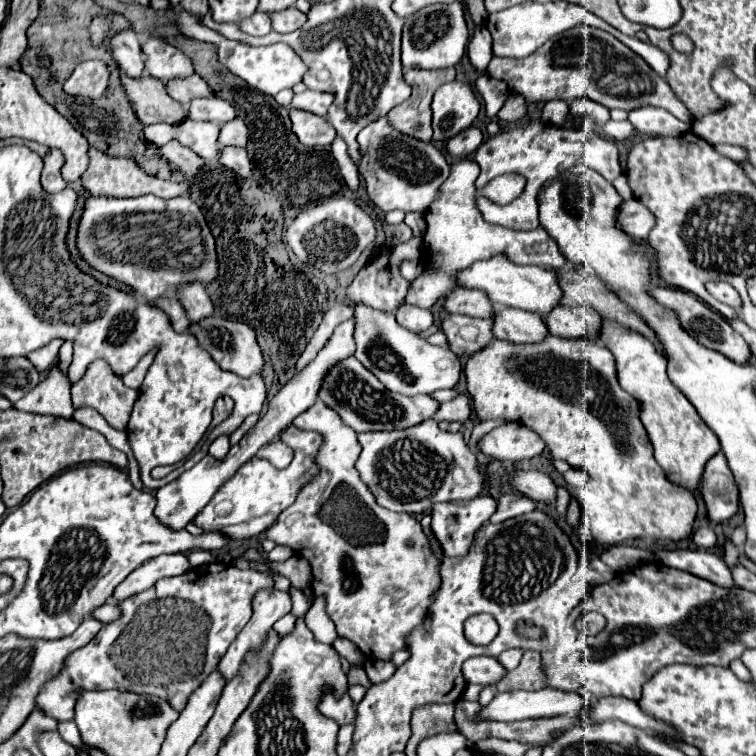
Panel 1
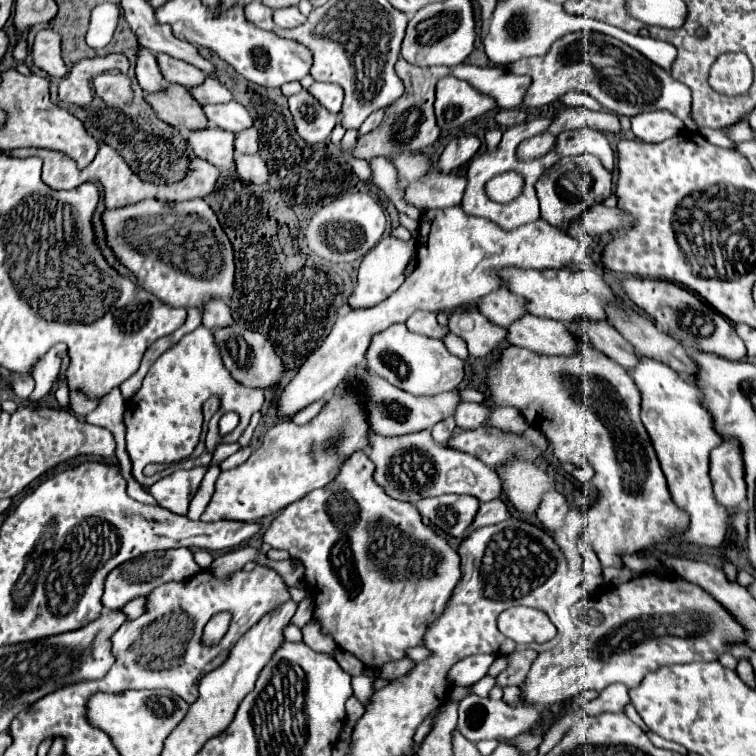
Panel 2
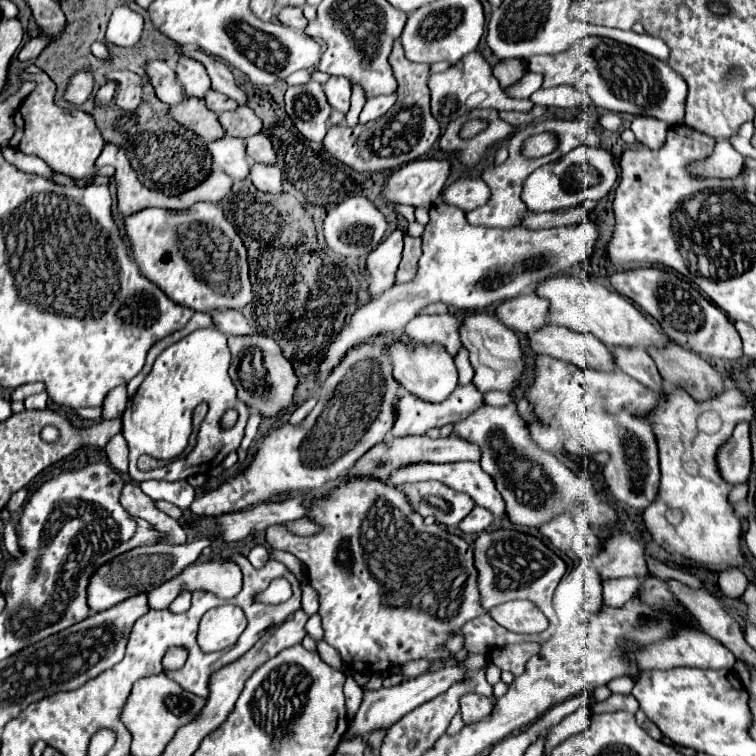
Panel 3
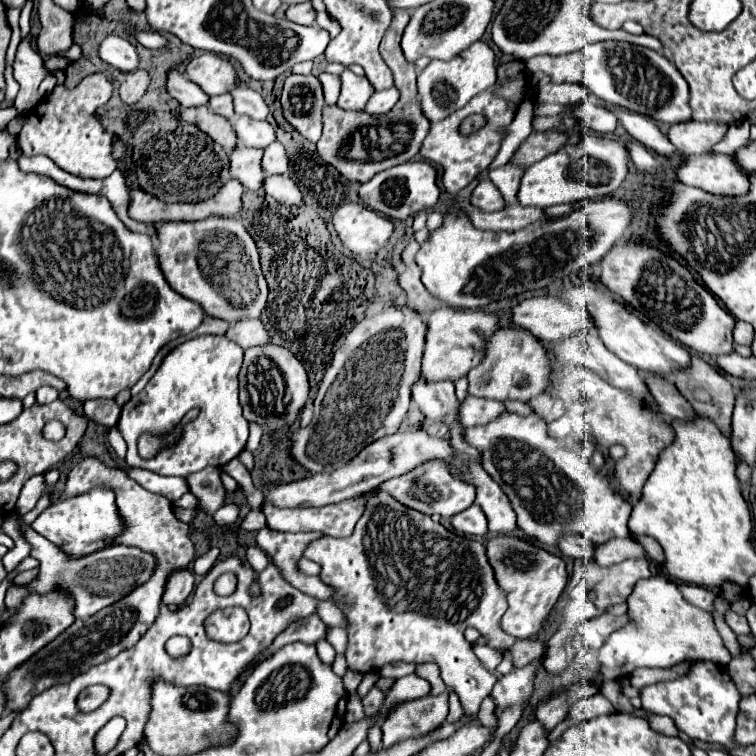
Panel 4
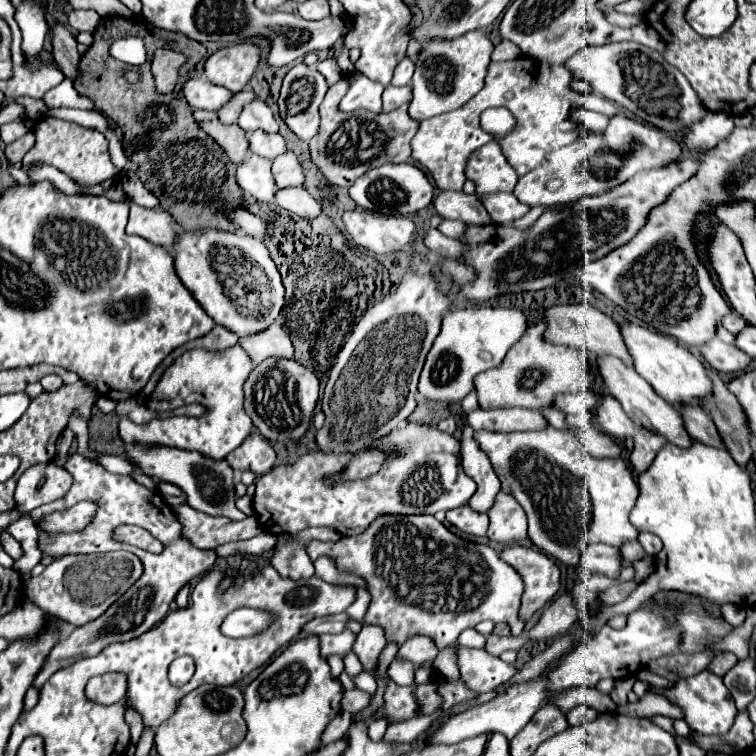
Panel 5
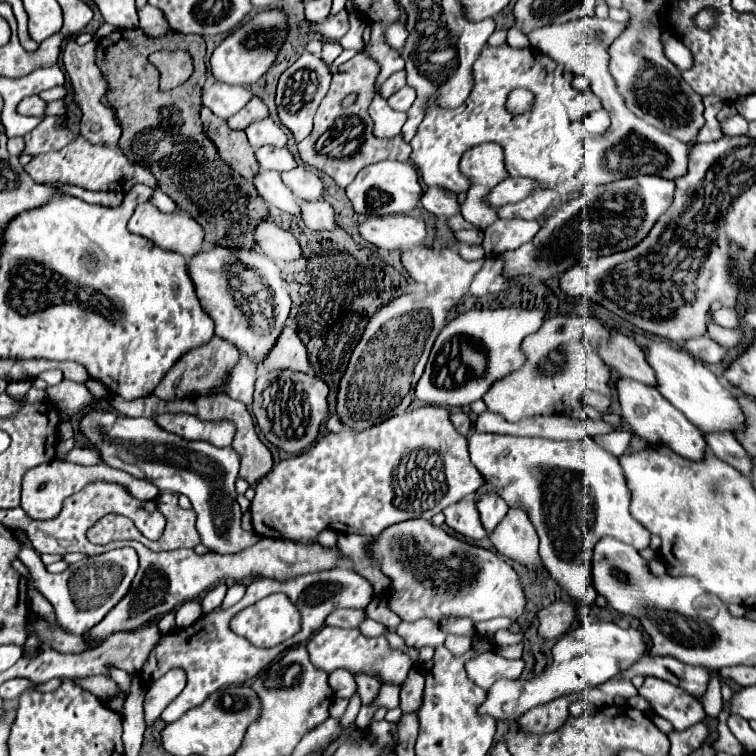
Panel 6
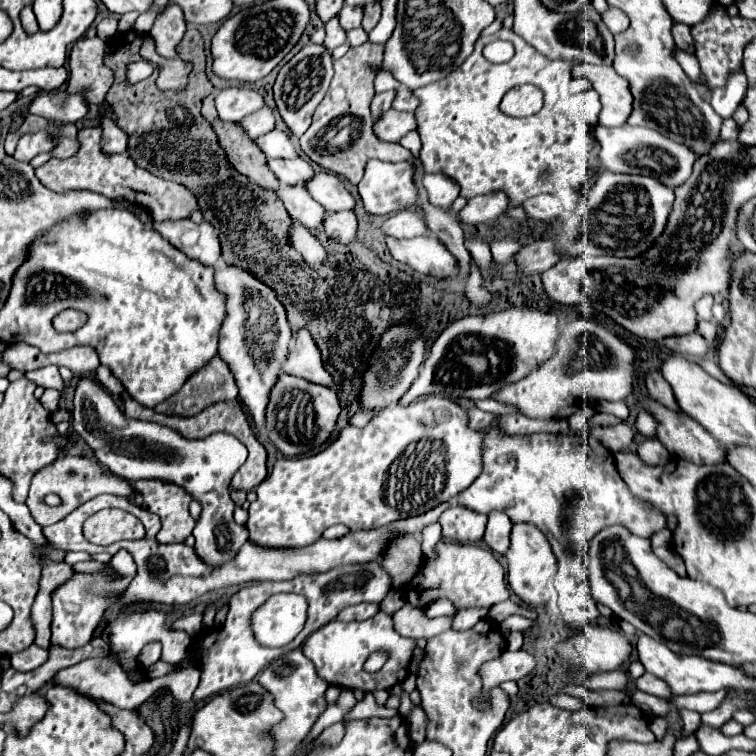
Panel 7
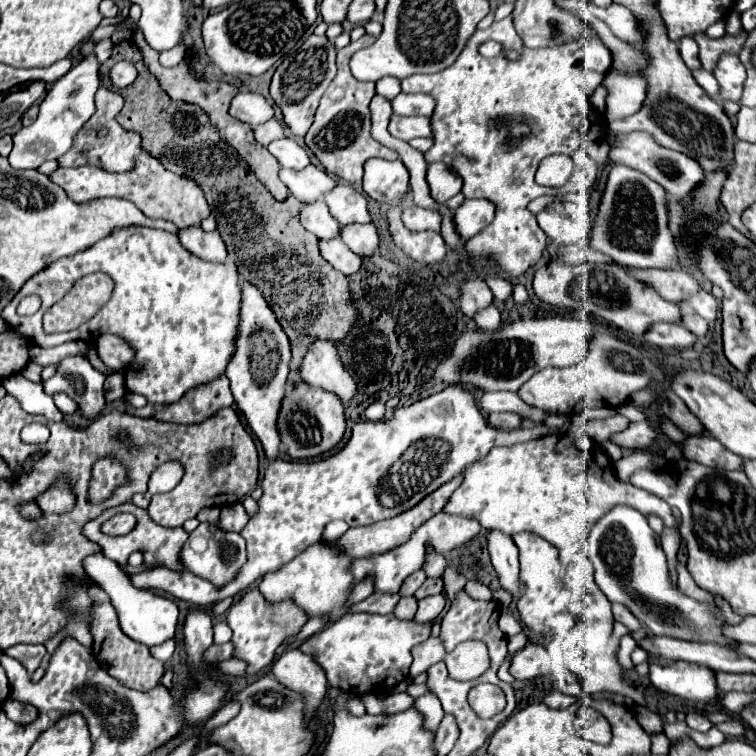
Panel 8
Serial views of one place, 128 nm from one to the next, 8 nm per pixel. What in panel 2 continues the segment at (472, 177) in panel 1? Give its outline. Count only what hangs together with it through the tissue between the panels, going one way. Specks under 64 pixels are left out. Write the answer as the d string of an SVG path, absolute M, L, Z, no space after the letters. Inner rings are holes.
M452 206L426 210L422 214L416 246L416 268L392 296L372 308L350 310L336 320L320 348L306 358L294 380L278 396L280 416L292 416L314 400L326 398L358 364L364 362L364 354L374 334L392 324L406 322L416 310L438 312L480 302L486 294L506 288L506 280L498 276L502 268L558 270L572 262L578 240L544 220L530 222L516 230L502 230L490 220L464 214L462 206ZM206 468L178 470L166 478L160 478L148 488L148 492L158 500L158 504L176 514L186 514L192 496L196 494L200 480L204 478Z

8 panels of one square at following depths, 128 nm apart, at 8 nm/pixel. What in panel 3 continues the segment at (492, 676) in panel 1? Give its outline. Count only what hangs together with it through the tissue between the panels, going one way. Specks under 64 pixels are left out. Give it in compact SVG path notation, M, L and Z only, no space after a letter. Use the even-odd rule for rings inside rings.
M472 654L462 662L462 666L444 668L444 670L438 670L438 672L428 672L428 674L422 674L422 676L416 676L416 678L408 678L408 680L404 680L398 686L392 686L392 688L380 688L380 690L366 690L364 688L364 702L362 702L358 714L354 716L354 720L350 722L348 732L344 734L344 740L350 740L354 736L366 736L366 734L370 734L374 730L390 728L396 720L400 720L408 712L412 712L416 706L420 706L420 704L432 700L434 696L446 692L454 682L460 682L466 672L480 670L486 664L486 660L488 658L484 654L482 656Z

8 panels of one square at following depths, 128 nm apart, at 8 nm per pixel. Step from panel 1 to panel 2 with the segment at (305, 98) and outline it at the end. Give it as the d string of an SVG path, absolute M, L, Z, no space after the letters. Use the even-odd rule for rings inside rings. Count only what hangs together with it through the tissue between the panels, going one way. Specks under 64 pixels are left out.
M316 82L308 88L312 92L312 96L316 96L316 100L320 100L320 104L324 104L330 112L338 114L342 108L342 100L344 100L344 90L338 84L330 84L330 82Z

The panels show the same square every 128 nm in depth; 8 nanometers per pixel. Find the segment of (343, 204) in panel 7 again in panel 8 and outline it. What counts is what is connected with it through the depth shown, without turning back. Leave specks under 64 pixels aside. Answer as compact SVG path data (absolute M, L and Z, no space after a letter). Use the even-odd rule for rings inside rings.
M338 184L336 192L328 192L324 202L330 208L330 214L344 226L344 224L366 224L372 222L368 212L368 202L364 194L356 192L348 184Z

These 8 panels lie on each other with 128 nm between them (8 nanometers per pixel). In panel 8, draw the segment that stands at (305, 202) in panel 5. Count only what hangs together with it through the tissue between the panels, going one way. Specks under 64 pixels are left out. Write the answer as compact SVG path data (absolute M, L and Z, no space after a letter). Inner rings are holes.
M374 224L344 226L340 232L340 238L358 256L372 256L378 252L378 246L380 246L380 236L378 236L378 230Z

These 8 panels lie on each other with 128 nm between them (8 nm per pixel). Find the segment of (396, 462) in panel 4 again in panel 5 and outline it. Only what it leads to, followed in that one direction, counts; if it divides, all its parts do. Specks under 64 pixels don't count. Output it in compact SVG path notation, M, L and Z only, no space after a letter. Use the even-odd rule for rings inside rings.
M370 450L370 452L362 452L358 456L352 458L352 462L348 464L348 468L342 472L344 480L354 480L354 478L364 478L370 476L372 472L376 472L376 468L388 460L388 456L384 456L382 452Z

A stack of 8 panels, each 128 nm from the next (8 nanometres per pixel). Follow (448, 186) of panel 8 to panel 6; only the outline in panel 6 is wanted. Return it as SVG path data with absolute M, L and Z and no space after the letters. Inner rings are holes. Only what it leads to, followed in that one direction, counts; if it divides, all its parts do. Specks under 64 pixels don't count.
M440 186L426 188L426 192L422 196L422 206L436 216L442 216L442 214L444 216L454 216L460 210L456 194L448 192L446 188L440 188Z

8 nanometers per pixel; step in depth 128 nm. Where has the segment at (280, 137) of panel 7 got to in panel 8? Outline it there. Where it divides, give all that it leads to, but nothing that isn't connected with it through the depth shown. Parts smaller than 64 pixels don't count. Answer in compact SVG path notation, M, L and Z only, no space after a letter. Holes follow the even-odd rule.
M282 138L282 140L274 140L268 150L278 158L278 162L284 168L292 168L292 170L302 170L310 164L310 158L306 154L306 150L302 146L298 146L292 138Z

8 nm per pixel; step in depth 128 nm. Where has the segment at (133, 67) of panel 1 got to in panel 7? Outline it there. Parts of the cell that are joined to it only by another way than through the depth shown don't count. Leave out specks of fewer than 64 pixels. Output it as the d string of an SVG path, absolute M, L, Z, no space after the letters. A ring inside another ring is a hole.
M224 88L216 92L216 110L220 120L226 122L240 122L264 106L264 98L248 88Z

